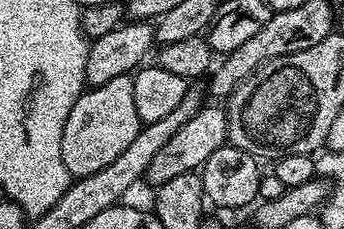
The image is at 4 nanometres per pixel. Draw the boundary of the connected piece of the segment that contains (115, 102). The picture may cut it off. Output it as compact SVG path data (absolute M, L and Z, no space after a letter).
M130 74L116 76L108 84L90 86L72 104L68 120L64 124L64 136L60 136L60 156L64 156L64 168L68 168L71 179L92 176L100 168L108 168L132 140L141 132L144 123L136 116L136 99L132 97L133 77Z

